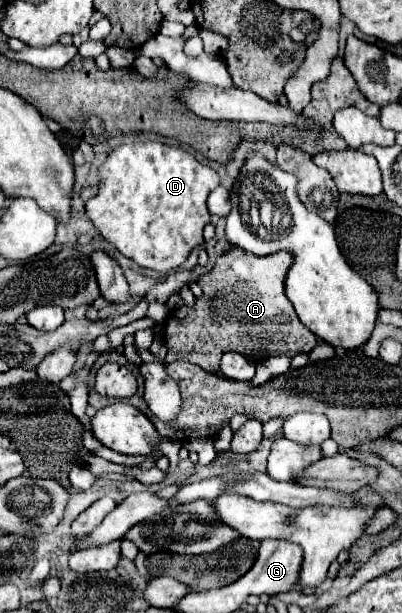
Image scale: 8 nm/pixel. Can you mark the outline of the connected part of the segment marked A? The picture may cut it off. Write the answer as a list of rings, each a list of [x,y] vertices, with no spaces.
[[[235,247],[223,253],[213,269],[201,273],[197,279],[203,295],[191,307],[177,307],[167,319],[165,361],[189,361],[209,373],[221,375],[219,359],[227,351],[241,353],[253,363],[281,353],[293,357],[301,351],[311,351],[317,345],[317,337],[299,321],[283,289],[283,277],[289,267],[289,253],[251,257],[251,253]]]

